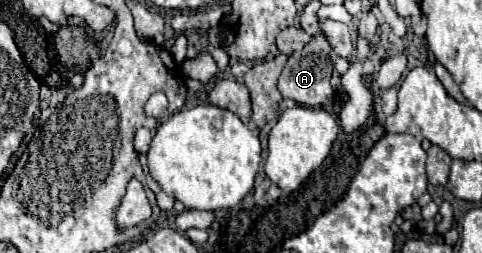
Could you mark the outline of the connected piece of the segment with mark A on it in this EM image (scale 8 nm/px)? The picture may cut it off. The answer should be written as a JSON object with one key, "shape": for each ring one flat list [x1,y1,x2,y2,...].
{"shape":[[319,33,317,37,313,37,313,41,303,47,303,51,299,53,301,59,289,59,281,77,279,77,279,91,285,99,293,99,299,105,311,105,311,107,319,107,319,105,327,105,333,101,333,89,329,85,331,79,331,71,333,71,333,61,331,61,331,47,327,43,327,39]]}

